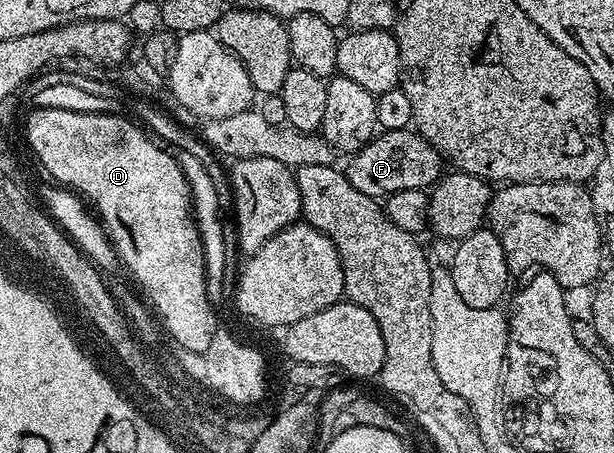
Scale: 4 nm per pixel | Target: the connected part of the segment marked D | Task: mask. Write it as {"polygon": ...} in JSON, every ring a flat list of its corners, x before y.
{"polygon":[[33,109,27,117,31,145,37,148,40,168,58,186,76,191,90,206,97,205,96,212,120,264,126,265,130,275,141,284,142,291,149,296,148,304,159,311,174,342,187,351,206,351,219,329,219,323,213,314,216,313,215,307,207,299,203,245,193,218,193,200,189,197,187,181,183,179,183,171,179,171,179,163,175,163,168,148,160,149,161,145,140,124,132,125,127,118,117,116,116,112]]}

